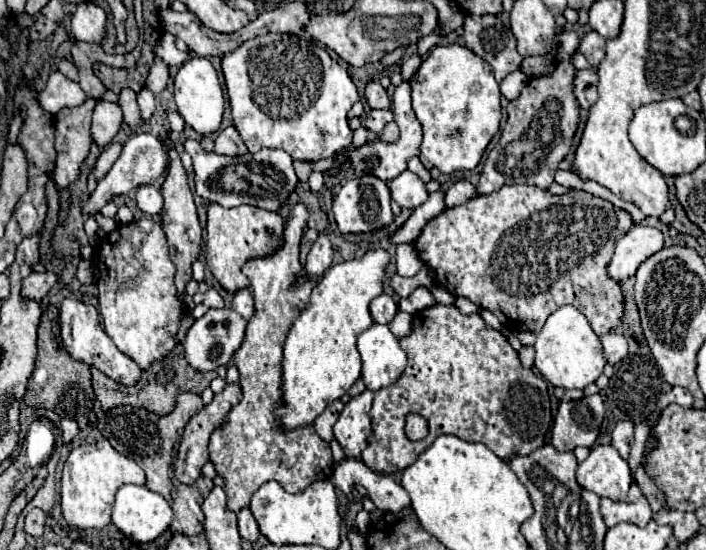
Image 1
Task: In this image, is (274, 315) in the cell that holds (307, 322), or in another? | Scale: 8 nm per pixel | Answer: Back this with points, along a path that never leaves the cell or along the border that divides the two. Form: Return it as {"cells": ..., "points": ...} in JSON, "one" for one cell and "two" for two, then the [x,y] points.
{"cells":"two","points":[[282,398],[283,346],[294,321],[300,316],[302,311],[309,307],[311,292],[316,286],[317,281]]}

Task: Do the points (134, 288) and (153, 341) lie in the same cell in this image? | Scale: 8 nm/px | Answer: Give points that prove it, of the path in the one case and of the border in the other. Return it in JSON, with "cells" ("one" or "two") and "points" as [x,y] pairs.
{"cells":"one","points":[[144,312]]}

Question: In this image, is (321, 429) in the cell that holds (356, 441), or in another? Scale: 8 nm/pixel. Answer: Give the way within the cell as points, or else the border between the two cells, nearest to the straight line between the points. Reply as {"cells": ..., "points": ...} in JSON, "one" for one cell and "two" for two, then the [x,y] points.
{"cells":"two","points":[[335,439],[333,434],[333,428],[336,424],[336,421],[338,420],[338,417],[340,416],[340,413],[343,411],[345,404]]}

